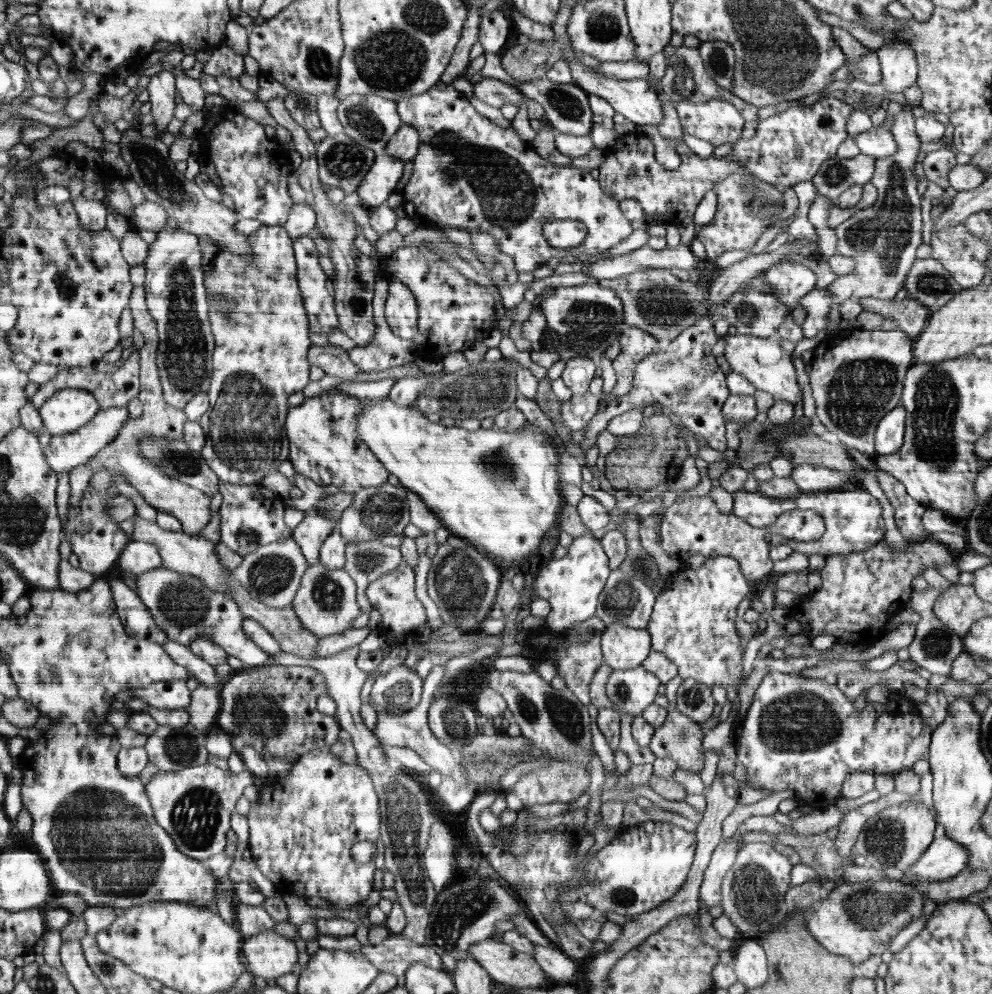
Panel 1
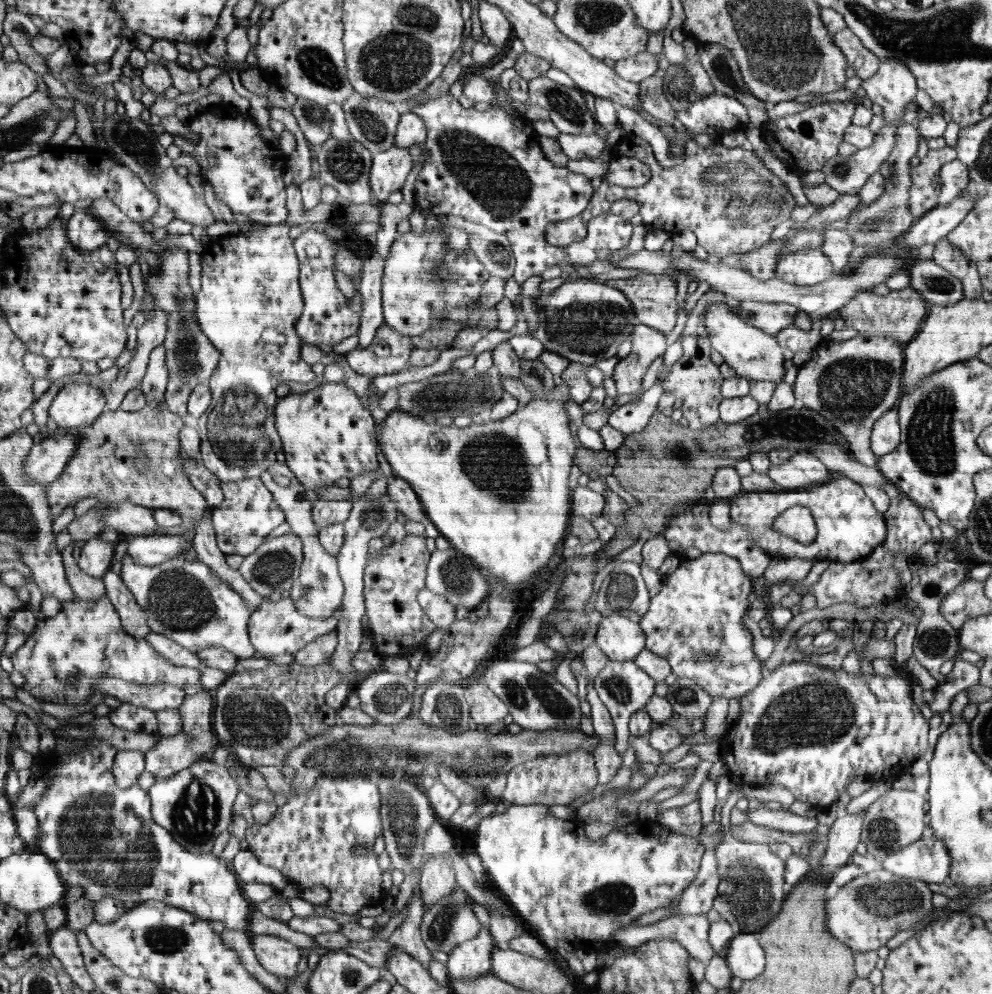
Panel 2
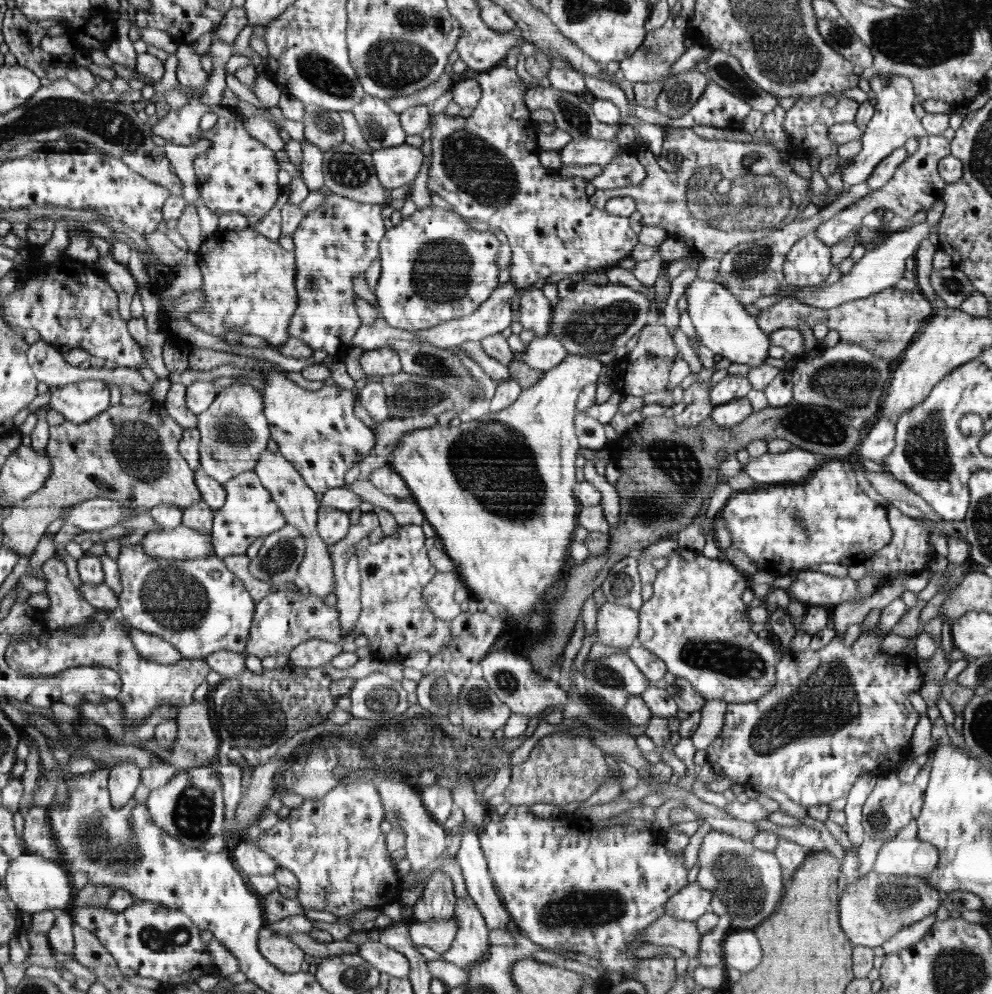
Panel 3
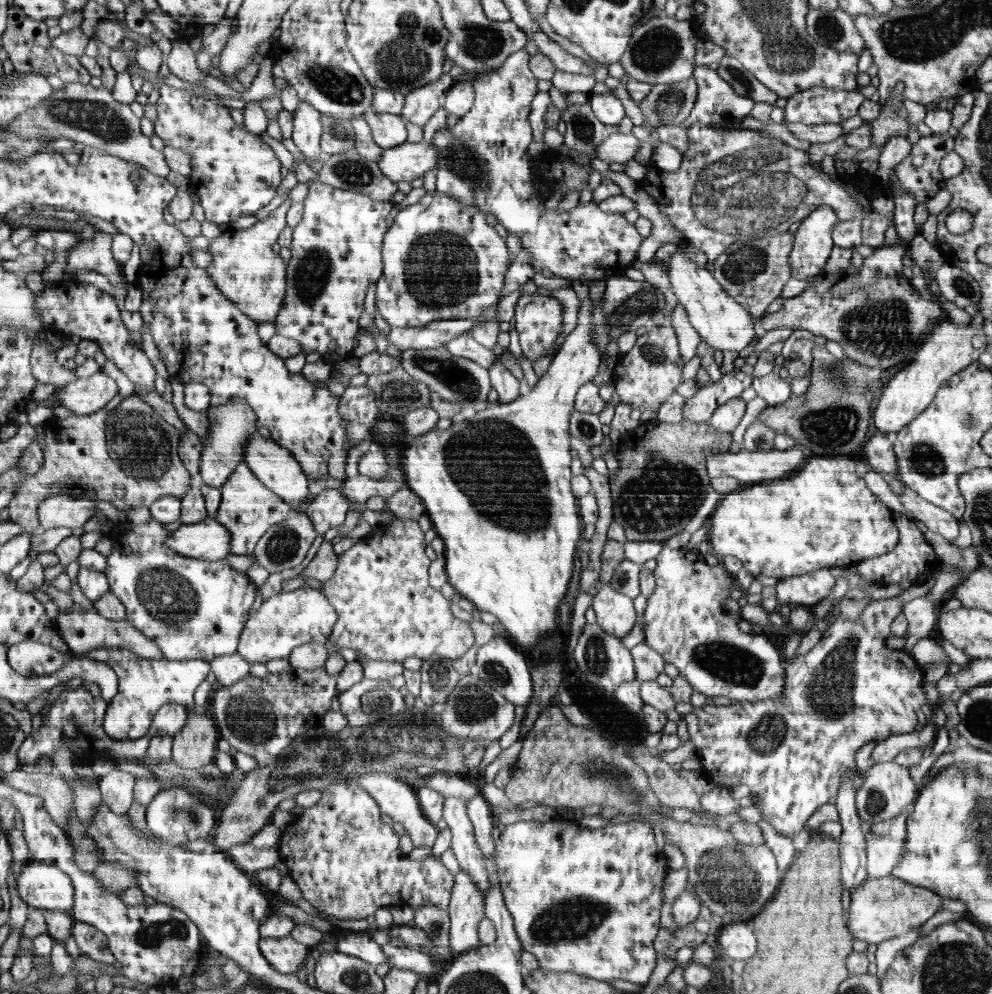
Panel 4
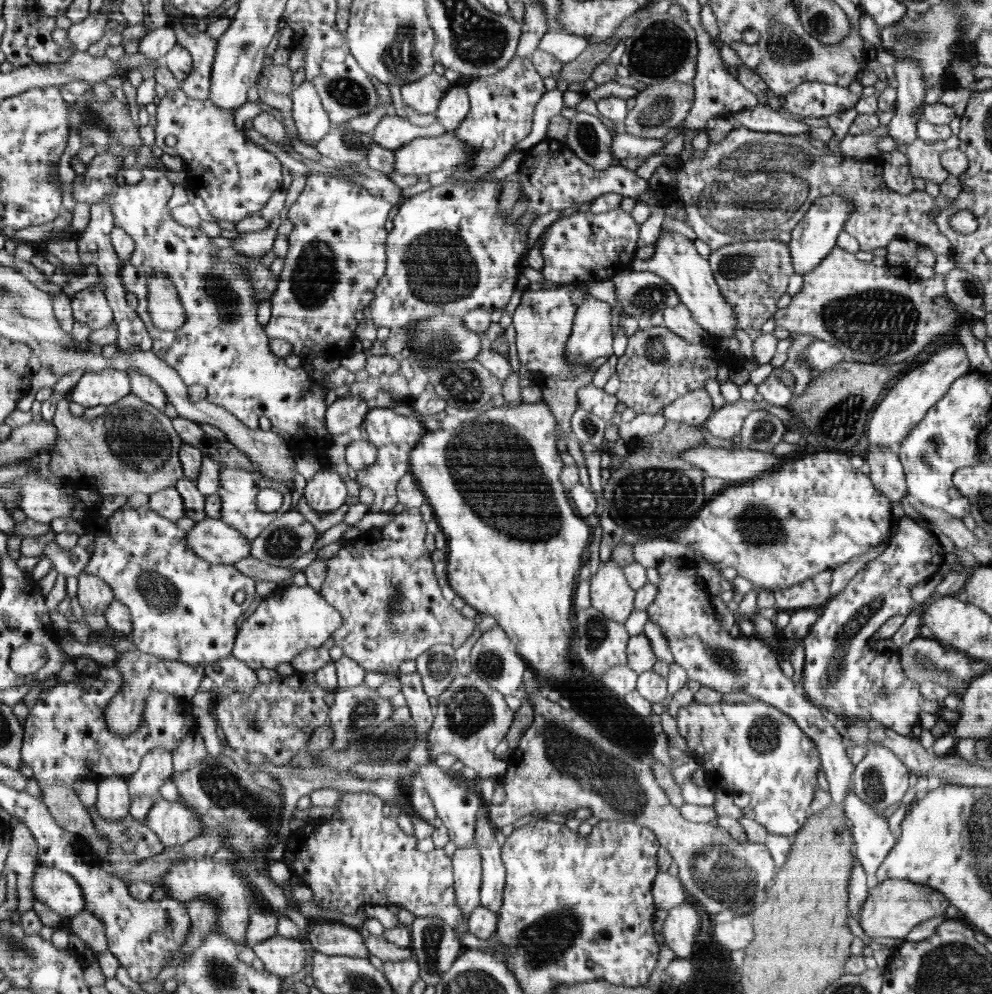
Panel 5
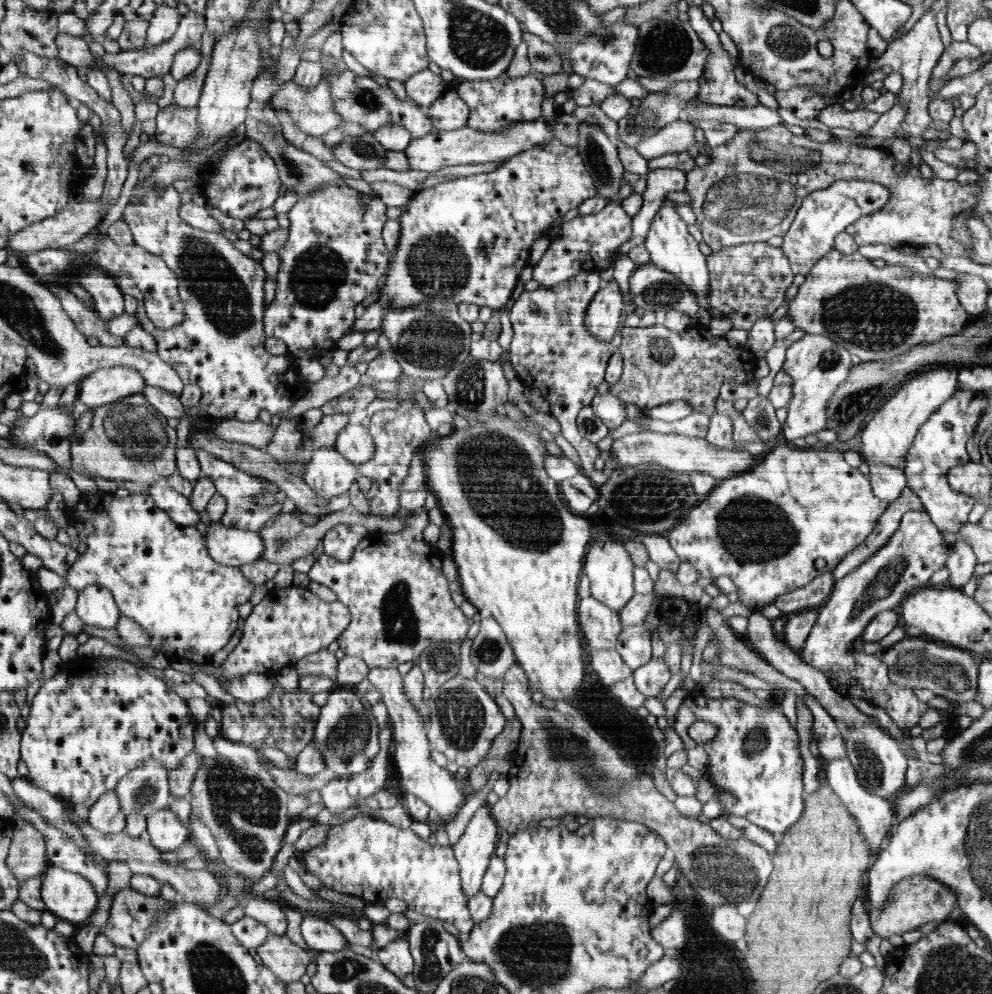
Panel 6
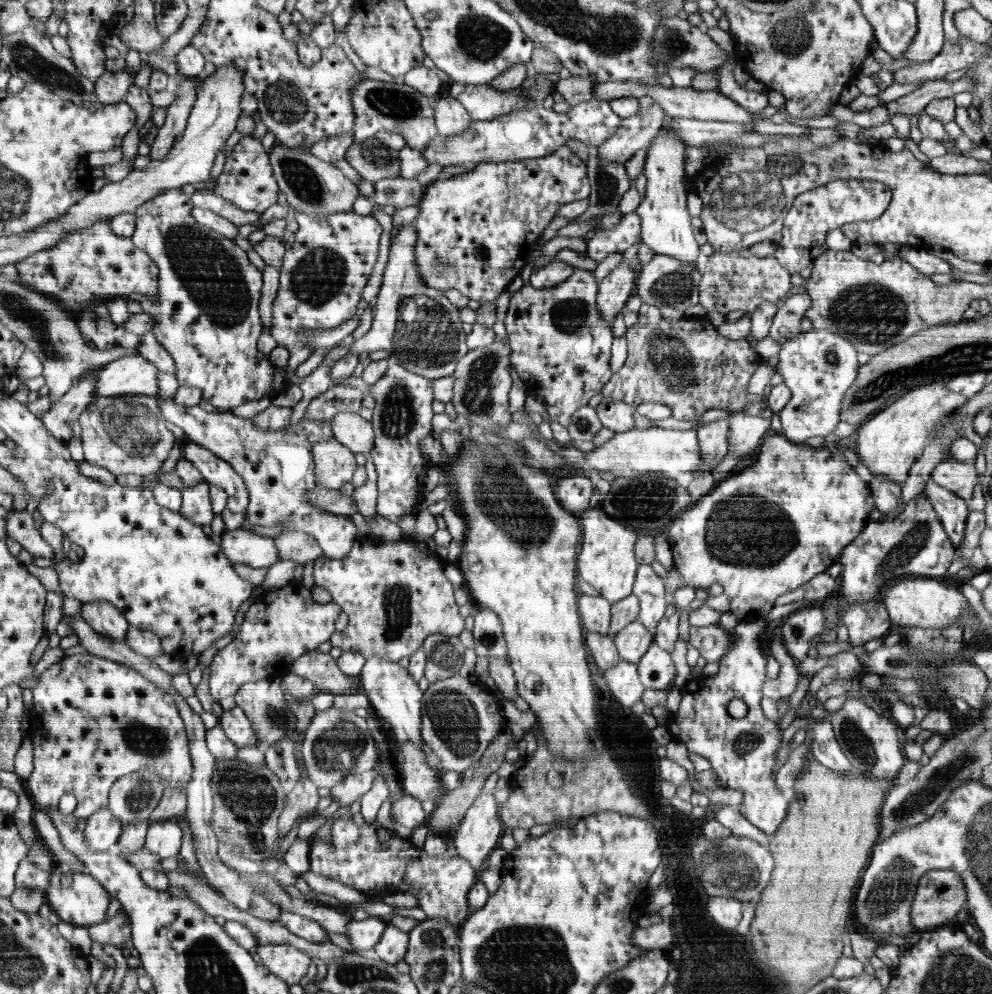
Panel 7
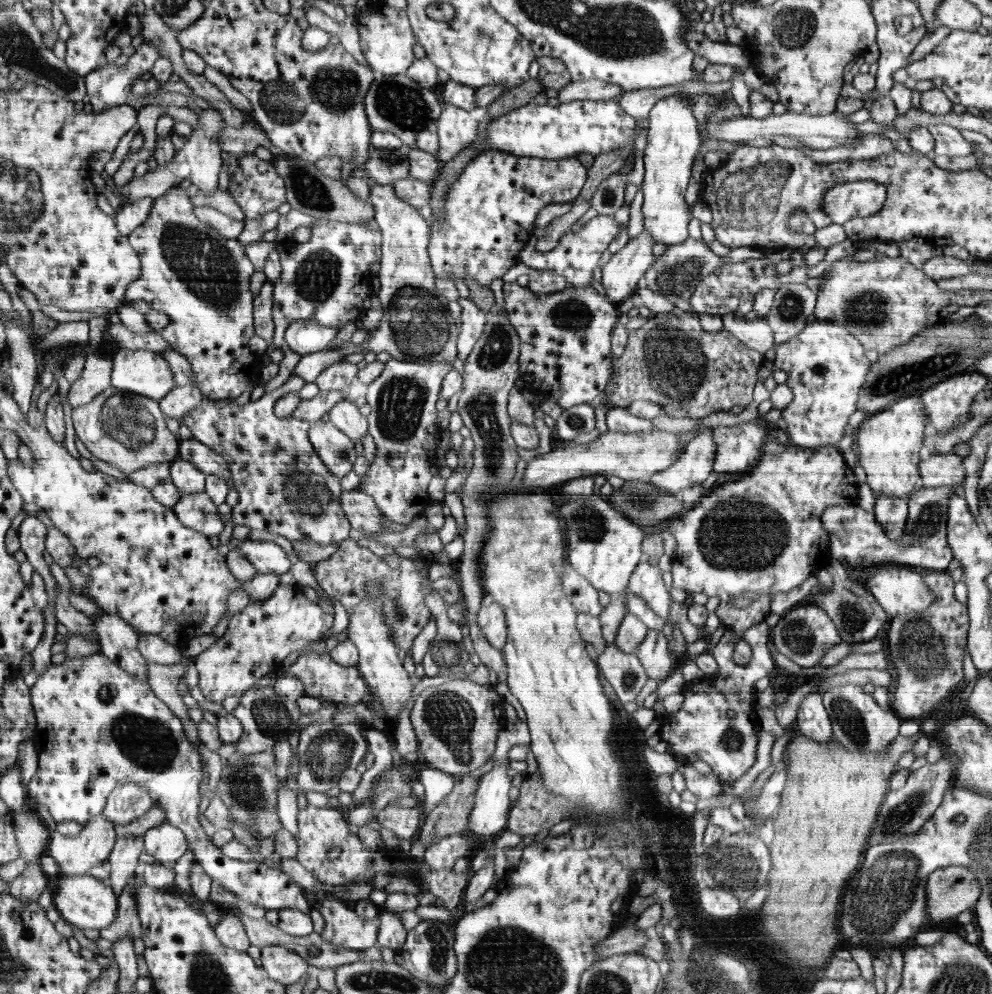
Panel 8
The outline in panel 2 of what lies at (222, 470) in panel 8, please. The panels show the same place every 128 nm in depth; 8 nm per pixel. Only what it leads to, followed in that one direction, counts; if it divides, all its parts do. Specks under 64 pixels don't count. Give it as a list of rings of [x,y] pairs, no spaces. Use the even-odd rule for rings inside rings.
[[[260,477],[221,482],[221,489],[224,501],[220,504],[220,507],[214,508],[211,518],[218,549],[225,556],[249,556],[263,544],[264,539],[272,530],[284,524],[285,515]]]

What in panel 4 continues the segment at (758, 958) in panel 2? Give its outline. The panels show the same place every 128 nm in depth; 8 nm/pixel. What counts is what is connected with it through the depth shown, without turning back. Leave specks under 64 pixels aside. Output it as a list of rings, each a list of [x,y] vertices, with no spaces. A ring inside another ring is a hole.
[[[721,924],[724,928],[719,928],[720,936],[714,938],[722,946],[728,960],[748,960],[756,952],[756,938],[754,930],[748,924]]]

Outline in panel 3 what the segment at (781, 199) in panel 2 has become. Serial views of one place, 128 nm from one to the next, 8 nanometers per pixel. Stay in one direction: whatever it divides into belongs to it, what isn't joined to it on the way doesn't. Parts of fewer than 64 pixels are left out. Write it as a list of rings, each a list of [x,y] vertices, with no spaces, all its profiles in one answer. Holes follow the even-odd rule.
[[[691,127],[678,130],[678,132],[680,132],[680,138],[684,140],[686,152],[676,172],[668,172],[659,167],[656,154],[649,152],[644,143],[641,146],[630,145],[624,148],[624,151],[634,155],[642,165],[646,166],[649,172],[646,178],[638,186],[608,190],[596,189],[590,197],[591,203],[602,210],[606,207],[607,200],[616,197],[633,198],[638,212],[642,213],[641,224],[643,226],[664,229],[670,236],[684,240],[686,246],[699,257],[718,258],[718,260],[740,243],[770,236],[772,231],[779,231],[798,218],[797,208],[810,192],[810,181],[798,176],[773,145],[764,141],[754,143],[753,141],[734,141],[734,139],[709,140],[698,136]]]

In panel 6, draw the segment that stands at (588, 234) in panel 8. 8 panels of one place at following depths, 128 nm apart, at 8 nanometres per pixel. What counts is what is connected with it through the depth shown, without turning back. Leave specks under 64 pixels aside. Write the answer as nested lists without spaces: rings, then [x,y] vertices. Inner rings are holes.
[[[657,169],[647,175],[647,190],[643,192],[640,210],[634,216],[633,235],[618,250],[618,258],[628,254],[635,246],[645,244],[659,208],[668,192],[685,190],[686,173],[677,169]]]

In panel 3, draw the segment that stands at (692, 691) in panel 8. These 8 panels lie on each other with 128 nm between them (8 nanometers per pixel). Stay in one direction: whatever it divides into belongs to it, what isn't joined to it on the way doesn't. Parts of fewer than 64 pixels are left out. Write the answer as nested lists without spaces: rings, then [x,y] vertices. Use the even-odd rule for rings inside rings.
[[[877,624],[875,628],[868,630],[868,632],[861,632],[860,637],[856,638],[856,642],[850,648],[846,648],[844,639],[838,638],[836,635],[828,646],[820,648],[818,651],[798,649],[794,653],[782,656],[778,666],[778,674],[776,675],[776,684],[762,699],[756,699],[748,703],[727,703],[723,720],[724,726],[722,726],[720,734],[706,749],[707,760],[720,766],[722,775],[727,776],[733,784],[742,786],[751,784],[752,786],[770,788],[770,790],[780,790],[792,802],[800,804],[805,809],[810,808],[810,806],[816,806],[816,804],[830,804],[832,800],[837,798],[846,798],[850,788],[853,787],[864,772],[878,774],[882,771],[900,770],[903,764],[908,763],[912,733],[921,716],[912,707],[908,696],[914,694],[914,692],[919,692],[924,678],[918,669],[916,658],[913,656],[897,657],[881,652],[880,644],[886,636],[887,634],[880,634],[880,628],[878,628]]]

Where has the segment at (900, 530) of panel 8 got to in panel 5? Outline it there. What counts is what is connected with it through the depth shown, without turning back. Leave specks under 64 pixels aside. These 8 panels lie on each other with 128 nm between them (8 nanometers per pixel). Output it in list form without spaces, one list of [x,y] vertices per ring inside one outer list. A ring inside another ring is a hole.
[[[884,446],[870,447],[865,460],[870,466],[870,480],[884,497],[892,503],[907,495],[905,472],[899,453]]]

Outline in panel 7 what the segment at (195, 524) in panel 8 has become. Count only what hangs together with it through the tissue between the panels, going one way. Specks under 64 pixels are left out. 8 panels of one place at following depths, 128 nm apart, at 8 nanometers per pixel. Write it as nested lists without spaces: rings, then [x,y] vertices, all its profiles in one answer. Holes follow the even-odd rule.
[[[205,481],[193,487],[183,488],[183,507],[180,510],[188,521],[204,527],[215,516],[211,506],[210,485]]]

